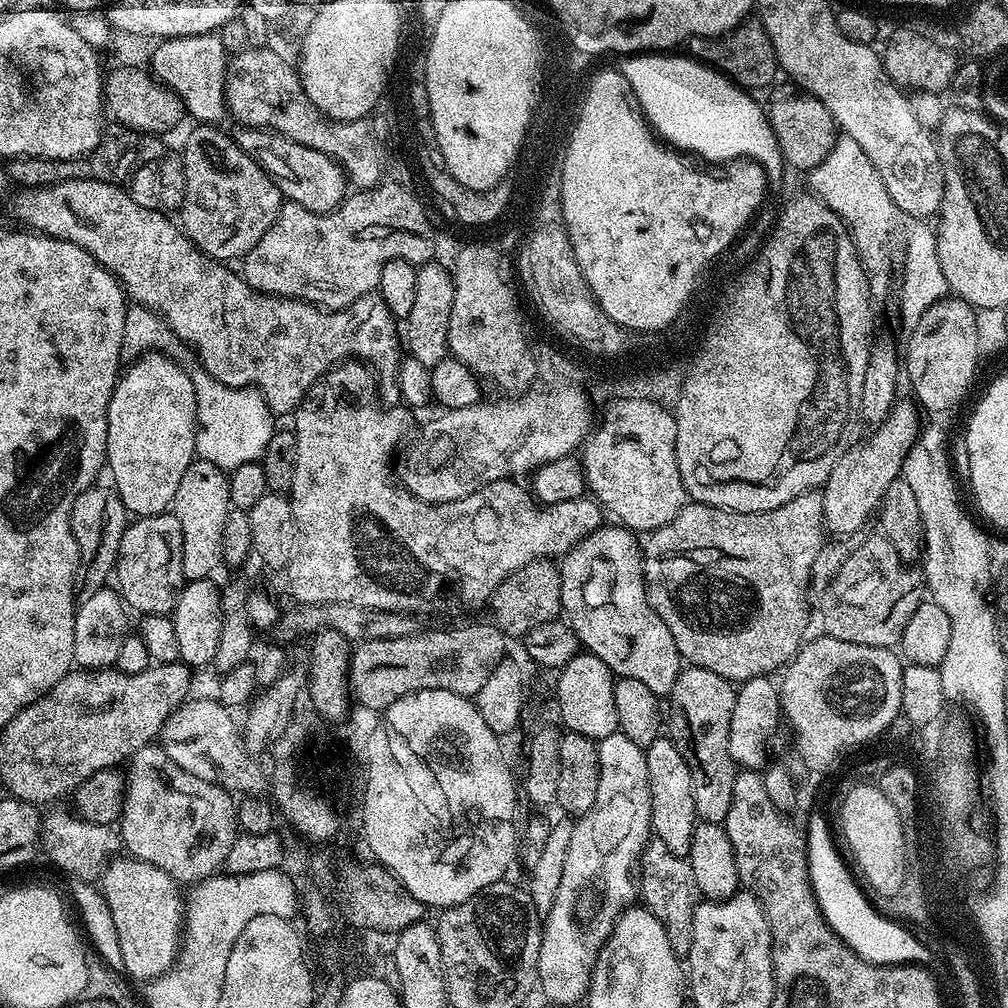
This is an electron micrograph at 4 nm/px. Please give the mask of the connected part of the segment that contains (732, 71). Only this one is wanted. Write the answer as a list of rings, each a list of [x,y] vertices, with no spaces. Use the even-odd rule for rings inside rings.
[[[752,18],[722,36],[693,38],[687,41],[687,48],[689,57],[695,58],[701,64],[707,64],[709,68],[727,76],[733,84],[745,90],[764,88],[778,75],[774,46],[771,45],[763,25]]]

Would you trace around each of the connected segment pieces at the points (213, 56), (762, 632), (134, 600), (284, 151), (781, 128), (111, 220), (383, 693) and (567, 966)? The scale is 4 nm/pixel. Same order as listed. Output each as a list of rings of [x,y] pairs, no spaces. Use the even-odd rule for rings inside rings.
[[[207,32],[197,36],[175,36],[172,40],[160,40],[157,45],[152,52],[152,76],[176,92],[189,117],[193,116],[200,124],[219,125],[219,120],[226,116],[224,75],[230,59],[219,35]]]
[[[820,490],[803,492],[790,502],[765,512],[728,512],[724,508],[715,508],[709,504],[685,503],[682,511],[670,523],[656,529],[643,541],[644,585],[648,591],[648,601],[652,609],[662,618],[662,622],[666,622],[666,630],[670,630],[677,650],[689,665],[714,670],[714,674],[733,682],[768,676],[775,668],[783,669],[802,647],[802,641],[805,639],[804,631],[808,628],[811,567],[816,553],[822,549],[825,541],[824,494]]]
[[[171,511],[159,512],[153,516],[142,516],[133,519],[125,527],[122,542],[118,542],[118,558],[114,569],[115,591],[120,593],[121,600],[133,613],[144,616],[167,616],[178,602],[178,594],[185,586],[182,570],[182,526]]]
[[[241,127],[239,131],[240,133],[235,133],[234,136],[236,145],[250,158],[254,158],[254,162],[258,162],[260,167],[276,181],[276,185],[280,188],[281,197],[285,201],[302,206],[311,212],[332,212],[346,199],[346,193],[350,188],[350,181],[340,169],[339,164],[335,160],[331,160],[326,154],[322,154],[310,146],[302,146],[298,142],[294,142],[290,138],[286,138],[282,134],[267,128]]]
[[[803,90],[793,91],[773,94],[772,101],[766,104],[768,124],[772,127],[772,133],[776,135],[780,155],[783,156],[785,165],[789,169],[811,170],[821,164],[827,156],[828,149],[834,143],[832,132],[837,131],[837,126],[830,110],[826,110],[826,106],[822,106],[818,98],[808,95]]]
[[[63,180],[45,188],[26,188],[17,193],[16,197],[11,197],[14,219],[21,220],[24,223],[21,225],[33,232],[82,246],[82,250],[89,252],[120,281],[127,299],[133,305],[149,308],[156,313],[168,325],[177,341],[189,344],[200,355],[199,367],[203,371],[231,388],[257,388],[273,414],[295,413],[311,388],[348,392],[370,386],[370,392],[378,392],[385,405],[396,406],[401,403],[402,393],[396,384],[402,359],[398,320],[379,294],[363,296],[350,306],[335,310],[321,310],[305,300],[265,296],[252,289],[239,271],[231,272],[227,263],[205,256],[175,223],[172,225],[168,221],[171,219],[159,207],[147,209],[138,206],[127,187],[111,180]],[[347,356],[365,360],[373,373],[366,365],[355,364],[352,360],[332,368]]]
[[[488,622],[488,624],[464,624],[461,628],[452,628],[449,632],[424,632],[424,630],[417,631],[414,636],[407,636],[406,638],[390,638],[389,640],[366,640],[355,645],[352,653],[352,660],[348,663],[348,686],[351,695],[364,708],[377,708],[383,710],[391,706],[394,702],[398,702],[398,698],[406,698],[410,694],[414,694],[418,690],[450,690],[450,694],[458,694],[459,696],[467,696],[475,698],[478,690],[482,690],[482,686],[486,682],[486,678],[490,678],[490,674],[494,674],[494,670],[499,666],[501,660],[505,659],[506,652],[504,652],[504,643],[506,637],[495,623]]]
[[[618,730],[599,740],[598,747],[598,798],[591,810],[572,824],[562,882],[554,896],[554,906],[550,906],[542,920],[538,988],[552,1004],[576,1004],[587,997],[602,946],[608,941],[616,919],[637,899],[634,869],[653,835],[645,749],[630,742],[630,738]]]

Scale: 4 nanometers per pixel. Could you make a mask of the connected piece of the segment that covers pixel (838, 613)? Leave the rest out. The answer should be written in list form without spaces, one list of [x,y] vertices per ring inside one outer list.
[[[875,535],[851,549],[837,576],[822,593],[823,631],[862,646],[892,648],[899,645],[910,614],[914,614],[922,602],[922,576],[915,567],[898,558],[898,550],[890,546],[885,536]]]

